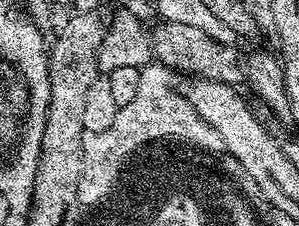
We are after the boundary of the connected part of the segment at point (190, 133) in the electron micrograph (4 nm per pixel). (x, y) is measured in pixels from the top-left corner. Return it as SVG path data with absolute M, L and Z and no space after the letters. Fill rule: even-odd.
M150 61L141 68L139 90L135 98L127 105L117 108L115 121L103 133L82 137L82 171L78 181L78 199L82 208L89 209L96 203L108 200L114 194L118 166L125 159L126 152L144 143L146 139L158 136L183 137L192 143L202 144L206 153L222 146L219 133L203 121L199 113L187 101L187 97L177 88L173 88L174 72L159 62Z

